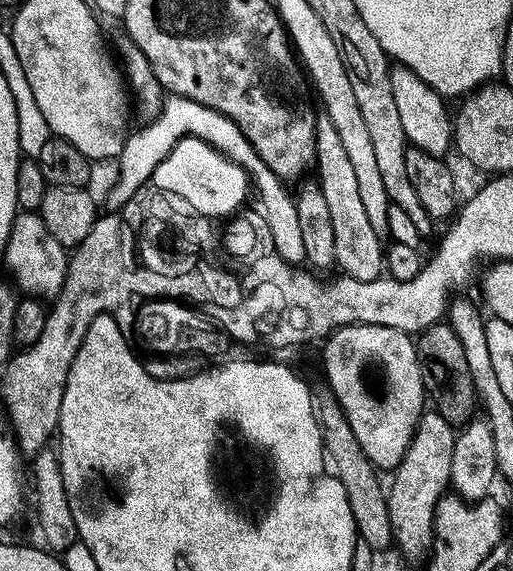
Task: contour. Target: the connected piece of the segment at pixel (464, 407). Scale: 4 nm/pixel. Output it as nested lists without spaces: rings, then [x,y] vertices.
[[[448,322],[436,323],[421,332],[416,340],[417,355],[422,364],[427,365],[427,391],[437,402],[436,414],[442,415],[448,423],[454,425],[466,424],[473,416],[473,407],[477,405],[476,385],[472,381],[471,368],[467,363],[467,354],[463,342]]]

